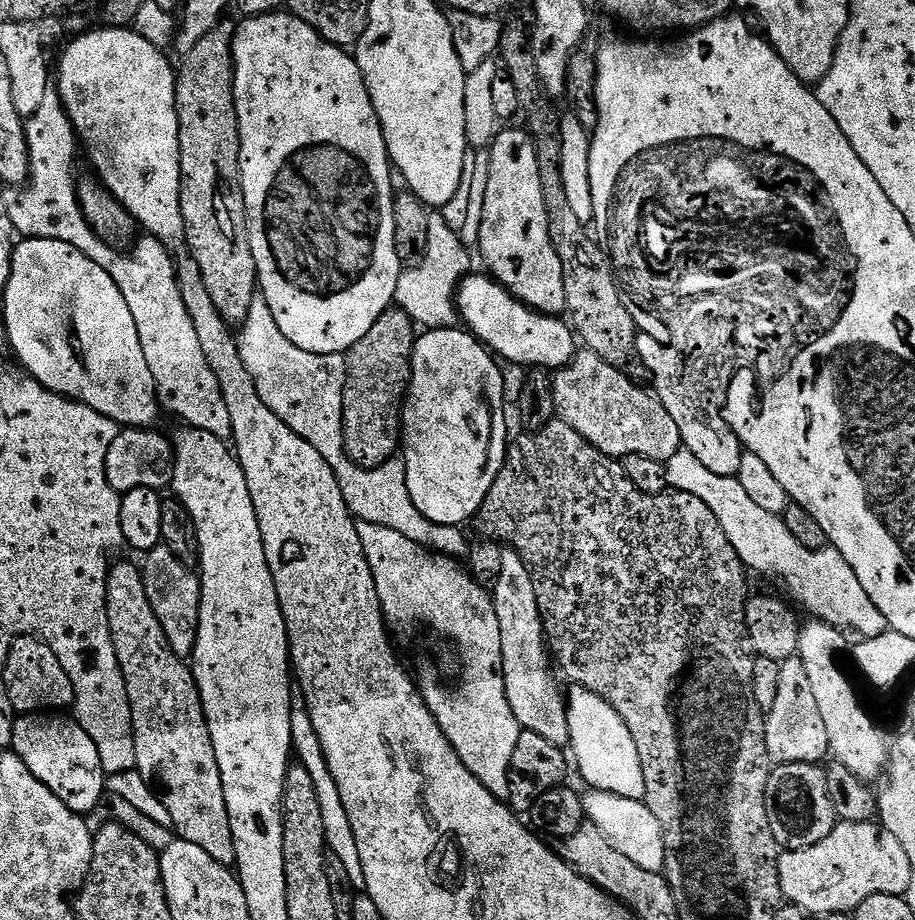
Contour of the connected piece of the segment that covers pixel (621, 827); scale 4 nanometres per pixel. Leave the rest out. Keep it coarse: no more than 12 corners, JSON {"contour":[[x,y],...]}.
{"contour":[[592,790],[587,819],[642,870],[663,873],[666,846],[643,800]]}

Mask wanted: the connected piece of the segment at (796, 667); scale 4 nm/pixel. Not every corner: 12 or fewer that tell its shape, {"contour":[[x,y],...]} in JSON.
{"contour":[[799,655],[766,713],[776,764],[820,764],[826,722]]}

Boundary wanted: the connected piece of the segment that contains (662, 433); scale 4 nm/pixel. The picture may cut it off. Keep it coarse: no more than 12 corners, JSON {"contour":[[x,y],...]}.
{"contour":[[598,354],[552,376],[555,415],[604,456],[667,462],[672,413]]}

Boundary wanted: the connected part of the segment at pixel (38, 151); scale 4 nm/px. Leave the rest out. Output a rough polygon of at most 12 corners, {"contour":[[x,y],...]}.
{"contour":[[55,87],[26,127],[32,175],[2,196],[24,238],[114,278],[158,400],[229,439],[229,410],[173,253],[89,226],[78,137]]}

